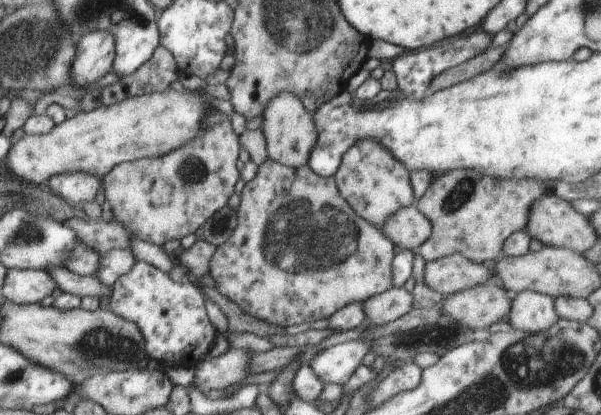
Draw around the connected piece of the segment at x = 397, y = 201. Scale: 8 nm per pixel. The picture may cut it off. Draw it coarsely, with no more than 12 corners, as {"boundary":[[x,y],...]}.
{"boundary":[[373,139],[348,149],[334,178],[378,227],[417,203],[409,171]]}

